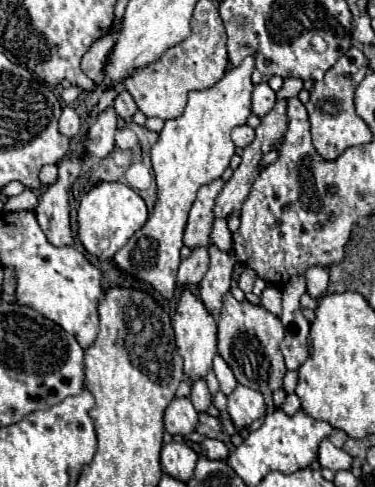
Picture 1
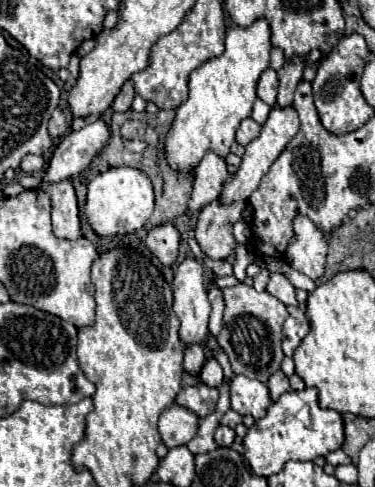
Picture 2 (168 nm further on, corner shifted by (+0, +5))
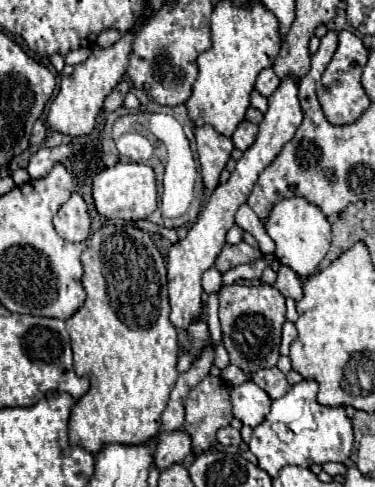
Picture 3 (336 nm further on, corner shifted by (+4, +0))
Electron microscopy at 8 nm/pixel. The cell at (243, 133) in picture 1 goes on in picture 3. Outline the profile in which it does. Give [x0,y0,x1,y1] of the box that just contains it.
[232,121,258,151]

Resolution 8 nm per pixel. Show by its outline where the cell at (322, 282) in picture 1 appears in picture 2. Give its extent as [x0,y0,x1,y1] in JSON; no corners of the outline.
[284,214,328,280]

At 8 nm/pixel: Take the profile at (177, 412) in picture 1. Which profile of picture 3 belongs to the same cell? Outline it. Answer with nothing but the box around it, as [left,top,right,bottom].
[154,429,192,469]

